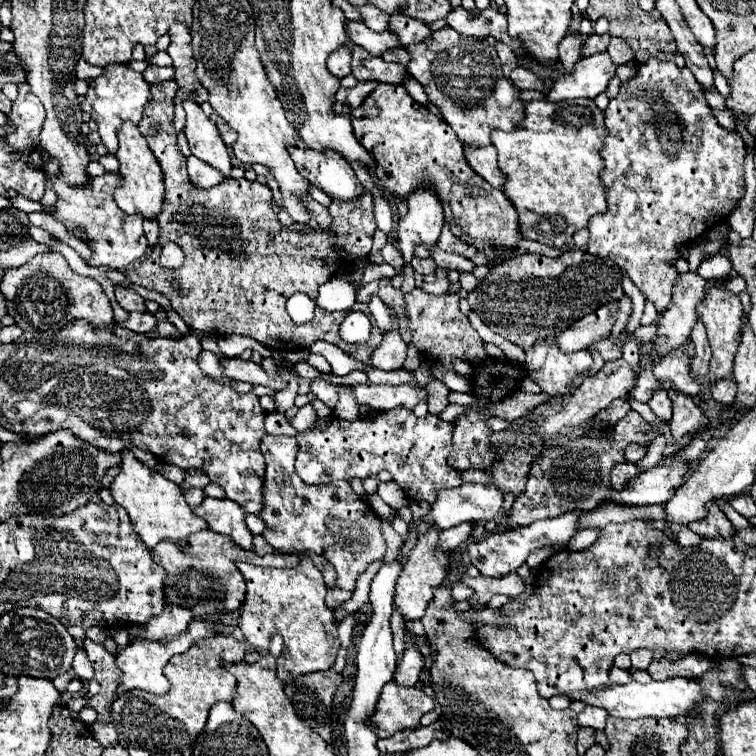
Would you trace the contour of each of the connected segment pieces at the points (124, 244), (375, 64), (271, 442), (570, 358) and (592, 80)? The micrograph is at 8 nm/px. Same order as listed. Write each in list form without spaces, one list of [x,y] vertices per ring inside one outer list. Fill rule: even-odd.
[[[102,175],[102,177],[90,177],[88,185],[68,185],[68,181],[60,181],[60,177],[52,177],[52,189],[58,195],[58,201],[52,207],[52,215],[56,221],[64,223],[70,235],[82,239],[90,249],[92,257],[86,261],[92,267],[110,267],[124,271],[132,261],[140,259],[146,249],[148,241],[142,231],[144,217],[140,215],[126,215],[118,209],[114,201],[114,189],[120,183],[118,175]]]
[[[352,47],[352,75],[356,81],[378,81],[390,85],[402,85],[410,73],[400,63],[386,63],[382,57],[370,55],[366,49]]]
[[[262,437],[262,453],[266,455],[266,473],[264,473],[264,509],[260,519],[266,529],[262,537],[276,549],[284,553],[292,551],[314,551],[326,557],[338,577],[336,589],[326,595],[326,605],[330,611],[336,611],[346,603],[356,587],[356,579],[364,569],[384,557],[386,545],[380,529],[380,519],[368,503],[358,497],[348,481],[332,481],[328,485],[308,485],[294,471],[294,457],[298,451],[296,437]]]
[[[556,337],[536,339],[534,347],[526,351],[526,371],[532,381],[536,381],[544,393],[550,397],[566,395],[570,381],[590,369],[592,355],[588,349],[576,353],[562,353],[556,345]]]
[[[608,53],[582,57],[572,75],[562,75],[550,89],[548,101],[566,101],[588,97],[594,99],[606,91],[608,83],[616,75],[616,65]]]

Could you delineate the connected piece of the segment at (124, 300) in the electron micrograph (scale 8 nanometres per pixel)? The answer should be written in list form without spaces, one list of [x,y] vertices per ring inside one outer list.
[[[116,287],[114,293],[116,293],[116,301],[120,303],[120,307],[126,309],[128,313],[132,313],[132,311],[146,311],[144,299],[134,289],[130,289],[130,287]]]

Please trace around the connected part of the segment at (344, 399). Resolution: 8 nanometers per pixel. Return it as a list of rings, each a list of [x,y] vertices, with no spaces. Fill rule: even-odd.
[[[341,389],[338,393],[338,403],[334,407],[334,415],[347,421],[354,421],[359,417],[359,404],[353,393],[348,389]]]

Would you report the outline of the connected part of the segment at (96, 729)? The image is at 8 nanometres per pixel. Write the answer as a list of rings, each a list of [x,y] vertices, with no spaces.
[[[110,717],[106,723],[104,723],[104,721],[96,721],[96,723],[92,725],[92,733],[94,733],[94,737],[100,741],[102,747],[108,747],[108,745],[116,743],[116,739],[118,739],[116,729],[114,729],[114,725],[112,725],[112,717]]]

